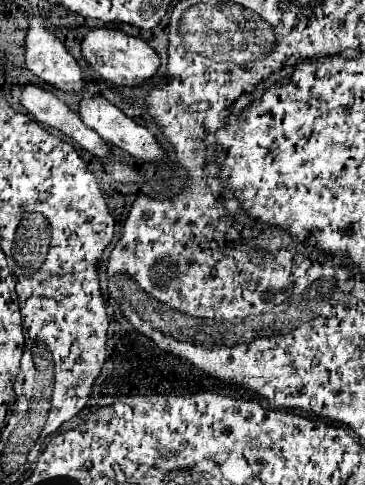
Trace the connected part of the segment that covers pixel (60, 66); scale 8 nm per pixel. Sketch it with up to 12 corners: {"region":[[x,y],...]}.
{"region":[[30,17],[26,67],[66,93],[84,89],[76,59]]}

